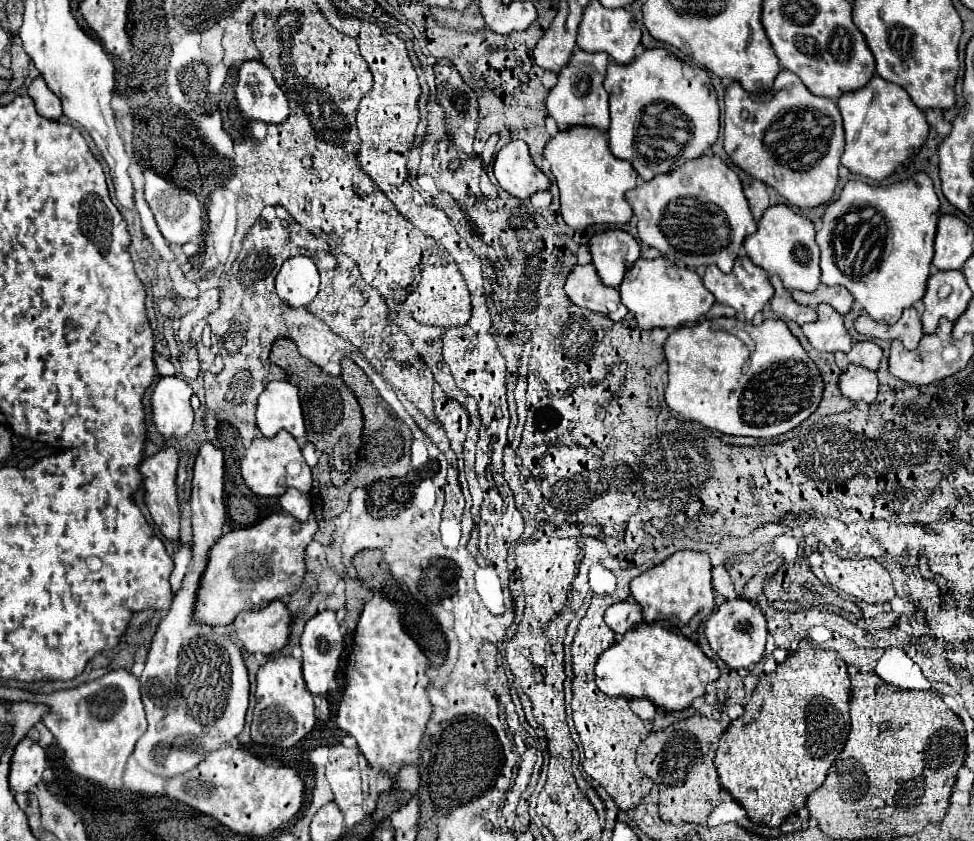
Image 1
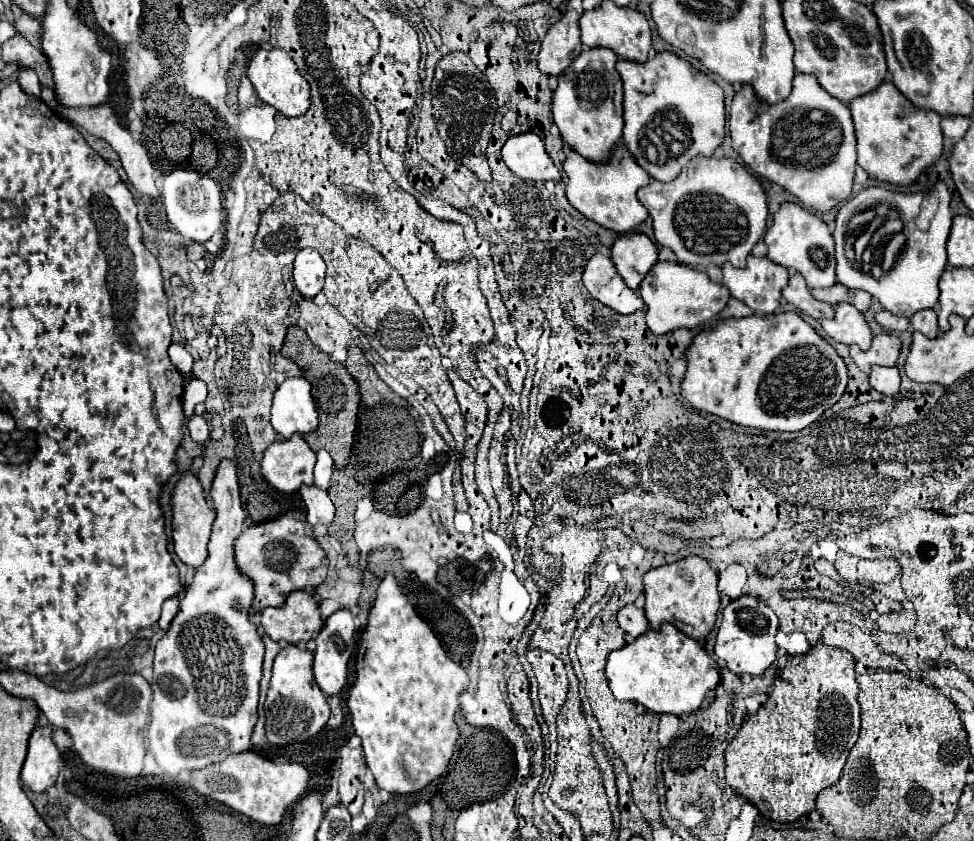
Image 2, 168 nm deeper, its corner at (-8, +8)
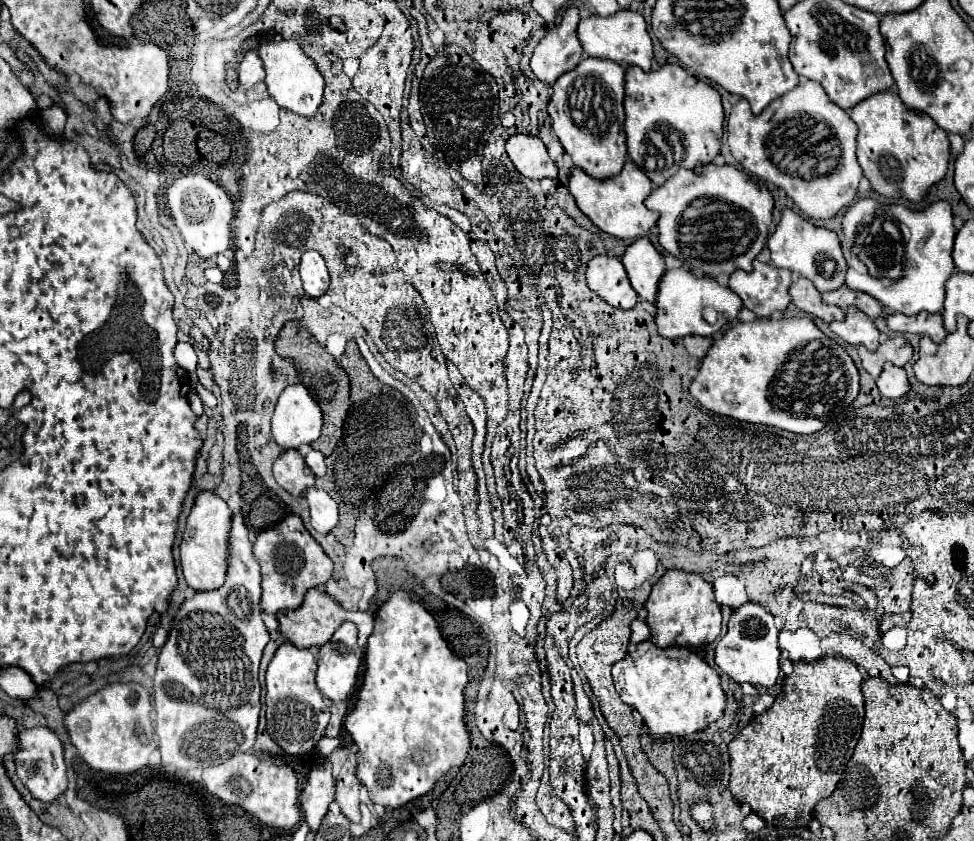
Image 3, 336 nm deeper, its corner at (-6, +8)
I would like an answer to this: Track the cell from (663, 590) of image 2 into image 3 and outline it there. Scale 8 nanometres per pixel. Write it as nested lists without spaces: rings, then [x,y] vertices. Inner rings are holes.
[[[668,570],[658,584],[654,584],[652,594],[646,602],[648,618],[646,624],[652,630],[650,640],[658,648],[690,648],[690,650],[702,650],[706,644],[714,642],[720,634],[720,606],[714,600],[712,584],[706,582],[700,574],[694,572],[682,572],[682,570]]]

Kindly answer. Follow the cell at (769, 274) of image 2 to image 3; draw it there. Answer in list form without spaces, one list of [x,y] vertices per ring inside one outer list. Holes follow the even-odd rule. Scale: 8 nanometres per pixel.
[[[754,260],[752,272],[736,270],[730,276],[732,292],[736,292],[742,298],[744,306],[756,312],[758,318],[768,318],[772,312],[784,312],[788,308],[790,284],[792,274],[788,270],[780,270],[758,260]]]

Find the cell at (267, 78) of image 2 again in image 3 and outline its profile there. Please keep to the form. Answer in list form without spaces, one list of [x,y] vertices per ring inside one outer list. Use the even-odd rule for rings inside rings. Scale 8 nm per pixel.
[[[278,40],[278,42],[266,42],[260,46],[260,58],[266,68],[266,86],[268,94],[286,110],[296,112],[300,116],[314,116],[316,110],[322,104],[324,96],[324,78],[318,72],[312,58],[308,58],[302,50],[302,46],[294,40]]]

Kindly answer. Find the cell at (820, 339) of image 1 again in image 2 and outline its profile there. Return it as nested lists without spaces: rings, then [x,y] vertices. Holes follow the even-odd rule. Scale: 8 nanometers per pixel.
[[[840,302],[834,306],[834,318],[820,320],[822,330],[836,342],[842,344],[858,344],[862,350],[870,348],[872,332],[864,320],[864,316],[848,302]]]

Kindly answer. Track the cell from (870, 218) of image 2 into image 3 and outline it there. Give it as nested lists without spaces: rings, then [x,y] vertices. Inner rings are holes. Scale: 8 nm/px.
[[[860,198],[848,208],[842,226],[848,288],[862,290],[882,306],[908,316],[922,310],[942,312],[944,284],[956,270],[952,260],[956,228],[948,202],[936,202],[916,212],[900,204],[880,204],[872,198]]]

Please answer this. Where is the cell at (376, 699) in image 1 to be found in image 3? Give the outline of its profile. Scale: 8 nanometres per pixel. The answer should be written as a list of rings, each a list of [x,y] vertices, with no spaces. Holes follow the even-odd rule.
[[[404,590],[392,592],[376,612],[374,632],[366,644],[364,684],[358,692],[356,708],[344,722],[358,746],[356,776],[368,788],[372,802],[384,808],[402,808],[430,792],[452,766],[464,764],[470,750],[470,734],[464,722],[466,684],[468,666],[462,658],[456,658],[444,642],[436,618],[420,602],[410,600]]]

